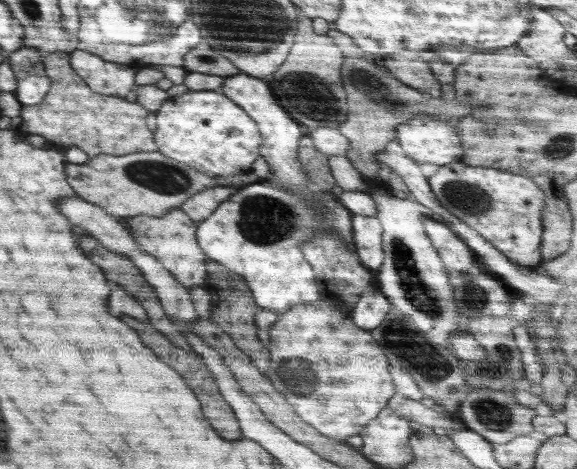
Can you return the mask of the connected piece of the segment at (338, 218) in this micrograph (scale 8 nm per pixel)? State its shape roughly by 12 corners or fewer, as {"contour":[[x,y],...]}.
{"contour":[[272,180],[197,223],[208,259],[245,278],[260,309],[321,298],[300,246],[353,213]]}

